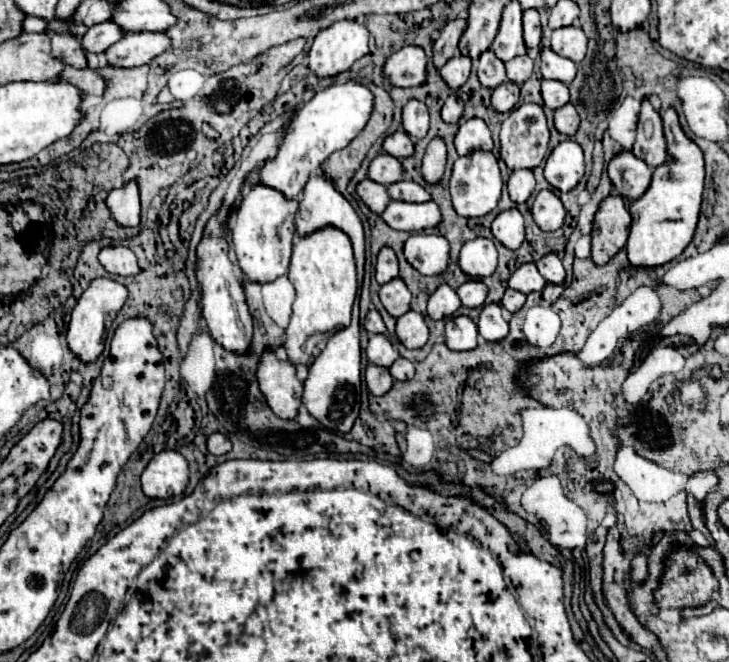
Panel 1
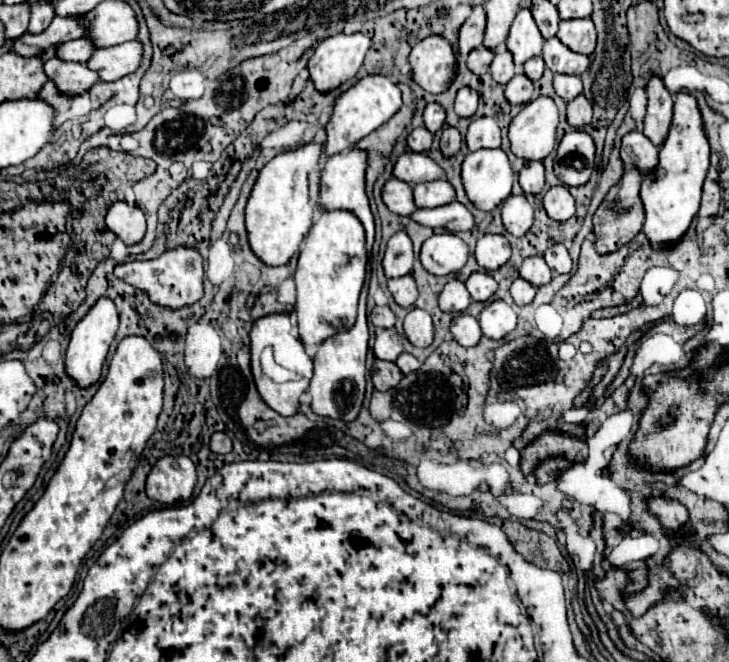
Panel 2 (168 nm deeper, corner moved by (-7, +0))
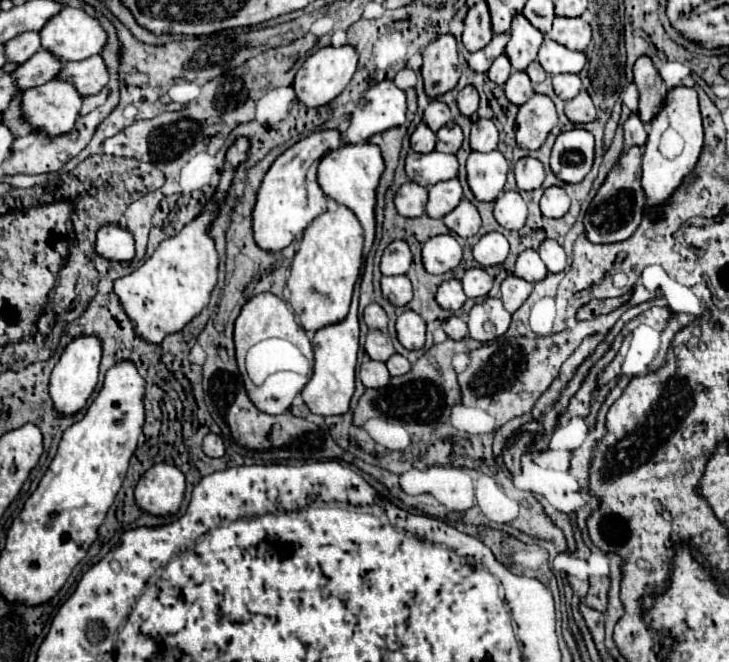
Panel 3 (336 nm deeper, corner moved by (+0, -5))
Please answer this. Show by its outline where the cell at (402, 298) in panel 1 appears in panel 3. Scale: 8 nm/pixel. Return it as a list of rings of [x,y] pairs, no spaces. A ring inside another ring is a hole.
[[[384,276],[382,278],[382,296],[392,306],[406,306],[412,300],[412,286],[406,276]]]

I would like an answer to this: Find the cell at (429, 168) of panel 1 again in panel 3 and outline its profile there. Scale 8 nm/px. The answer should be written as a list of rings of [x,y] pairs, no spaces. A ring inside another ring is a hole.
[[[448,122],[446,126],[442,126],[436,132],[436,150],[438,152],[448,152],[448,154],[456,154],[458,148],[462,146],[462,130],[460,126],[456,126],[454,122]]]

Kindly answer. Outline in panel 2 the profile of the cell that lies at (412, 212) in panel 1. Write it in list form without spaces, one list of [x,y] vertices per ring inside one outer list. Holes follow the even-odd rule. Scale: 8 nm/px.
[[[453,201],[449,205],[441,205],[441,207],[435,207],[435,209],[417,209],[411,215],[411,219],[415,219],[421,225],[433,227],[433,229],[443,227],[451,233],[469,231],[475,225],[475,219],[473,219],[471,211],[459,201]]]

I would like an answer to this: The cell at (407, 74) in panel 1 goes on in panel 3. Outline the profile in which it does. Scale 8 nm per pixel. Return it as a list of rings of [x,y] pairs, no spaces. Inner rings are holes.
[[[452,34],[438,36],[422,50],[422,78],[424,78],[424,92],[430,100],[440,94],[446,94],[456,88],[460,78],[458,66],[458,46]]]

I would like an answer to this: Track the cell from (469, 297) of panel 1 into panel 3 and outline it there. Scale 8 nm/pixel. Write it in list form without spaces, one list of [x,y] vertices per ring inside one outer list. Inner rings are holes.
[[[470,268],[462,276],[462,288],[468,298],[484,298],[492,288],[492,278],[484,268]]]

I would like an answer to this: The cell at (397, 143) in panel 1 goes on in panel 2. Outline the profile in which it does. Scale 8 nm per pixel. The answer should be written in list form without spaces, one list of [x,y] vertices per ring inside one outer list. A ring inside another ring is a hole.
[[[417,127],[409,133],[407,137],[407,143],[409,143],[409,149],[411,151],[417,151],[417,153],[425,153],[431,149],[431,143],[433,143],[433,133],[425,127]]]

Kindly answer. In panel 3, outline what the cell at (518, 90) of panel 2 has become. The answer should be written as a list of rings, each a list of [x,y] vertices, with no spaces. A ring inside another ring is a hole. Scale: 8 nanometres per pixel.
[[[512,72],[508,82],[504,84],[504,92],[506,92],[506,98],[516,104],[516,106],[522,106],[524,102],[528,102],[534,94],[532,90],[532,82],[530,78],[526,76],[526,72]]]

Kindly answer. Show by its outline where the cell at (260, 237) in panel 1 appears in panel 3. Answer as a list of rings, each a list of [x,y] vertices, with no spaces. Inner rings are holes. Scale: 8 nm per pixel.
[[[326,130],[326,132],[312,132],[310,136],[298,140],[294,146],[290,146],[286,152],[282,152],[270,170],[266,172],[256,204],[252,210],[252,234],[258,248],[276,254],[290,246],[292,240],[296,240],[304,228],[326,210],[326,196],[316,184],[316,168],[320,158],[340,146],[340,132],[338,130]]]

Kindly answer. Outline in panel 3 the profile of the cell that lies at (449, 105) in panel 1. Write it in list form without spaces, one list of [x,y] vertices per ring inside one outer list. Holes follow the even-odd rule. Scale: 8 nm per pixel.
[[[466,86],[458,92],[458,98],[456,98],[456,104],[458,104],[458,110],[462,112],[462,116],[472,116],[476,110],[478,110],[478,92],[476,88],[472,86]]]

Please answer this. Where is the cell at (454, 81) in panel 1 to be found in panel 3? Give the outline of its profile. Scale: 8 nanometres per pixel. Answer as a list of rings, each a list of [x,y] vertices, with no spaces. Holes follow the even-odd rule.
[[[498,34],[498,36],[494,36],[488,46],[484,46],[482,50],[478,50],[478,52],[466,56],[468,66],[470,66],[474,72],[488,72],[490,64],[492,64],[500,54],[504,54],[506,42],[508,42],[508,34]]]

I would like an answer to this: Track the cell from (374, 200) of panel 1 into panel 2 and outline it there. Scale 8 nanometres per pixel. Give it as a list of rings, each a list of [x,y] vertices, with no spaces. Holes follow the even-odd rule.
[[[389,179],[383,187],[383,201],[385,205],[397,215],[411,215],[419,207],[413,201],[413,187],[399,179]]]

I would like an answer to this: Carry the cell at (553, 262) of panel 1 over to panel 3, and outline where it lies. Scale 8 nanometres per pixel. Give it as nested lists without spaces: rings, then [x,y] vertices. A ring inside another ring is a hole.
[[[544,240],[538,248],[542,262],[546,264],[548,272],[562,272],[566,268],[566,254],[564,248],[556,240]]]

